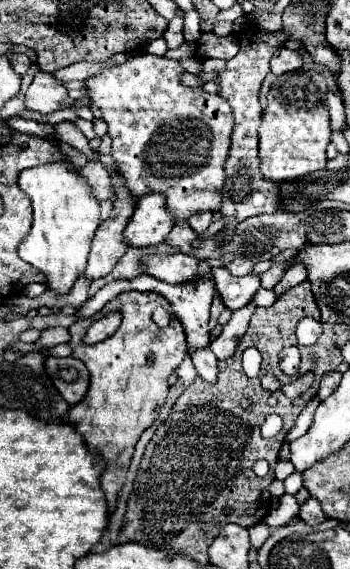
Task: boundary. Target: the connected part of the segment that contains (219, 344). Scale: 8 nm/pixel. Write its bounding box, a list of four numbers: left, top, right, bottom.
[210,301,254,361]

